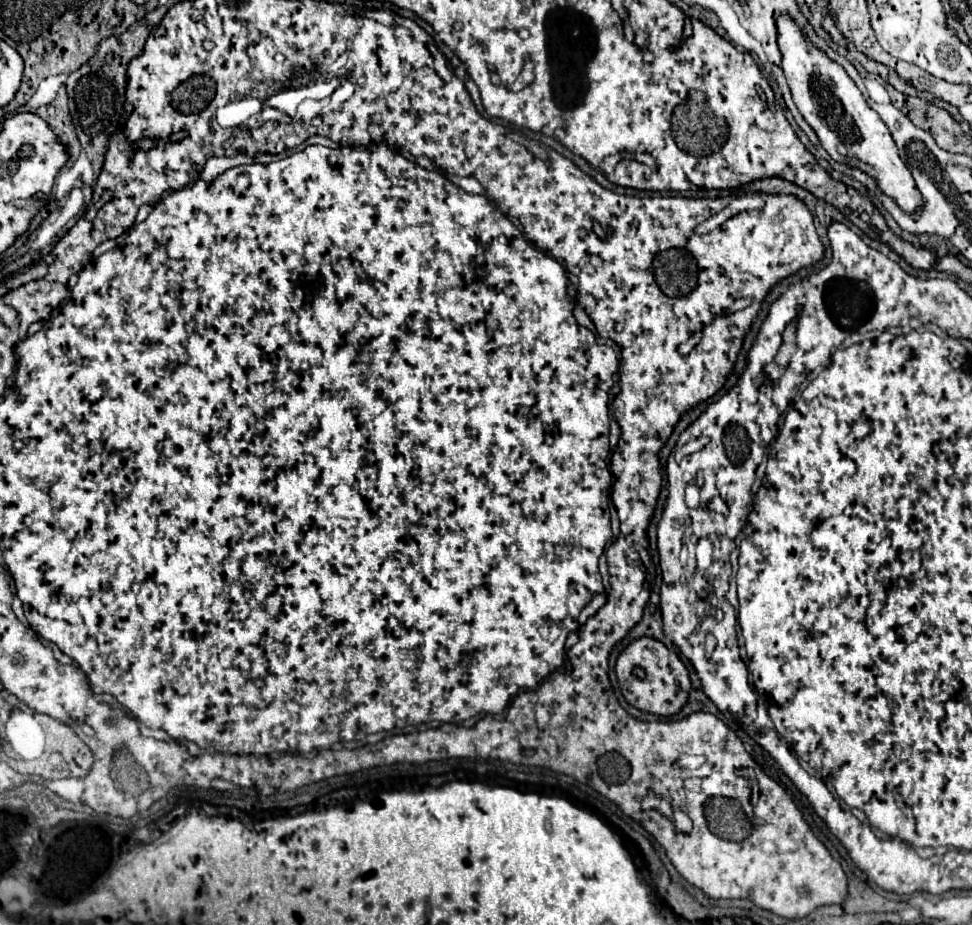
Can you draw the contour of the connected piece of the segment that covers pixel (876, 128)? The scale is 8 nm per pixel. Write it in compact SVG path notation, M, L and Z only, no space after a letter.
M788 14L776 18L778 28L778 48L782 54L782 70L792 90L794 102L804 116L804 120L818 134L824 150L838 162L852 164L870 176L874 176L880 188L892 196L904 212L914 212L918 208L918 188L906 164L900 160L894 138L882 118L866 104L862 92L846 74L846 70L830 60L826 52L814 46L814 42L796 26Z

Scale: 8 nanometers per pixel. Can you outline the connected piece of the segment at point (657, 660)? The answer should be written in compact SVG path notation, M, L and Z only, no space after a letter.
M644 636L644 638L632 640L618 656L616 676L624 698L628 700L628 704L632 704L638 710L646 710L658 716L672 716L688 700L690 678L688 678L686 666L676 656L676 652L668 650L656 638Z

